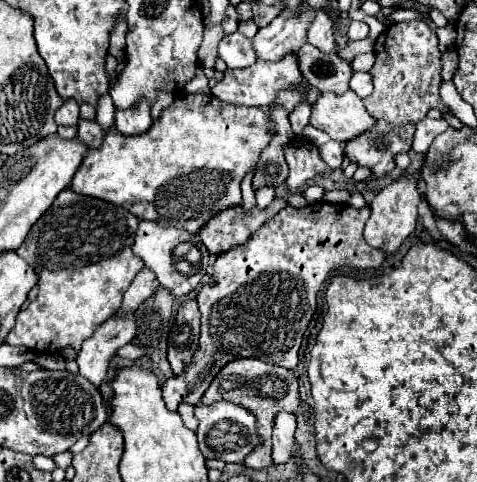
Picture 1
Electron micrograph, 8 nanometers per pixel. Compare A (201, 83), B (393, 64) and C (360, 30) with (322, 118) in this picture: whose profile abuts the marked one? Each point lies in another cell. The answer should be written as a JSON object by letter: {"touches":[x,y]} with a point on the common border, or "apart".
{"A":"apart","B":{"touches":[365,130]},"C":"apart"}

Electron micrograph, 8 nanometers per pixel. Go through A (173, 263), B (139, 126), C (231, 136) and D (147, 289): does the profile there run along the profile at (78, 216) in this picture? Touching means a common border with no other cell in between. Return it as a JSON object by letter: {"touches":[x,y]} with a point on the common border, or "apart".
{"A":{"touches":[133,242]},"B":"apart","C":{"touches":[105,201]},"D":{"touches":[128,287]}}

